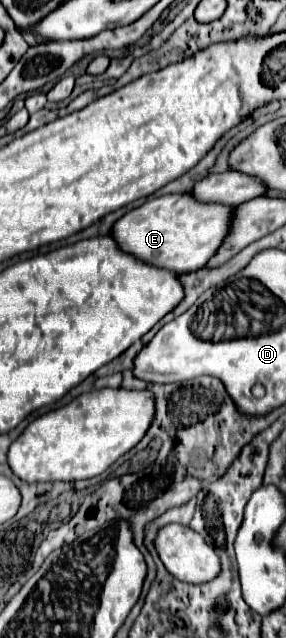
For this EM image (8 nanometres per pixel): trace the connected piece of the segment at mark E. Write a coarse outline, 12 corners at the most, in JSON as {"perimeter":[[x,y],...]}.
{"perimeter":[[155,197],[111,235],[151,265],[191,273],[219,251],[235,205]]}

